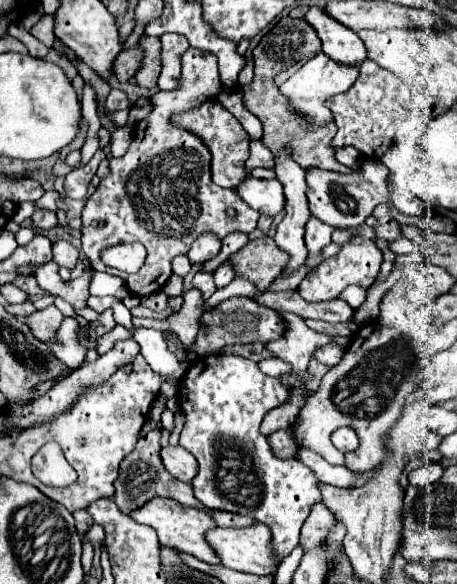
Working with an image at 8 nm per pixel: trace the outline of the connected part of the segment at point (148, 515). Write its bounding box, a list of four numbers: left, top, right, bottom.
[130,497,218,563]

